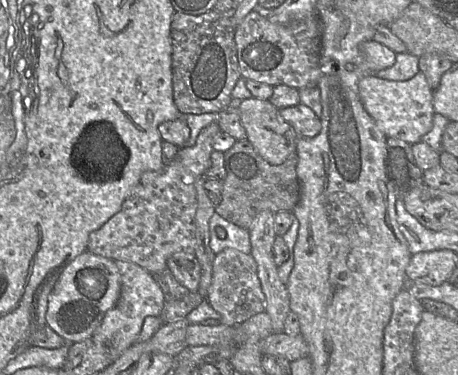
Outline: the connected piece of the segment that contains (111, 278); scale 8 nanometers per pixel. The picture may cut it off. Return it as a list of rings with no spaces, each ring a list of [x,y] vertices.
[[[86,250],[62,269],[49,295],[46,325],[68,343],[91,338],[106,312],[116,305],[120,290],[121,276],[115,262]]]

